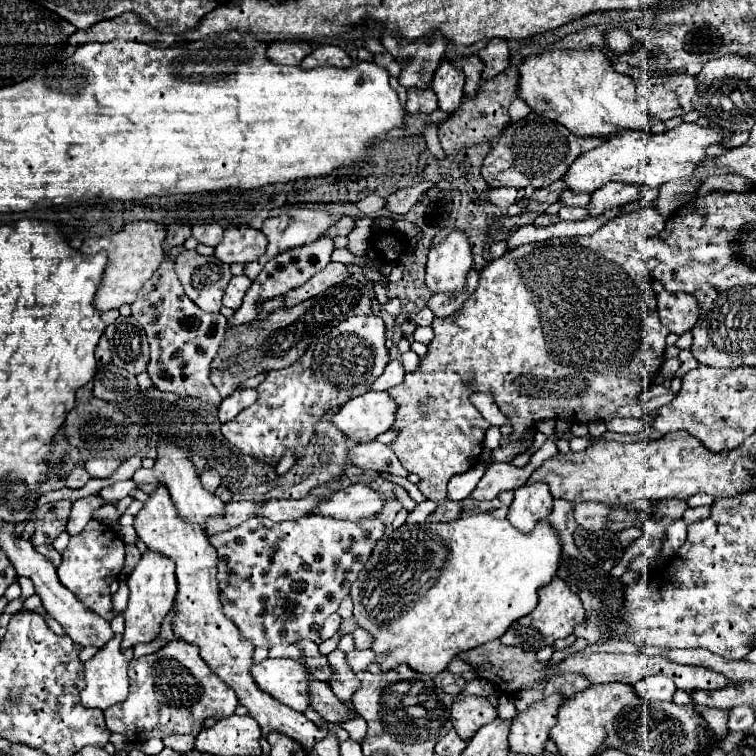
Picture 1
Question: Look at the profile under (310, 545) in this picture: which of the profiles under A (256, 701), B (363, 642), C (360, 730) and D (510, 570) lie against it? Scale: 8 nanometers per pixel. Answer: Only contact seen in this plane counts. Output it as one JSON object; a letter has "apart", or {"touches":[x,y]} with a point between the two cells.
{"A":{"touches":[220,599]},"B":"apart","C":"apart","D":{"touches":[365,562]}}

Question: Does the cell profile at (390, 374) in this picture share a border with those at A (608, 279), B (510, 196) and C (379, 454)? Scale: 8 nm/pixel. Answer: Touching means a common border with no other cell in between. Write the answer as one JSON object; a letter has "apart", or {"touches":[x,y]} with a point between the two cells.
{"A":{"touches":[397,384]},"B":"apart","C":"apart"}

